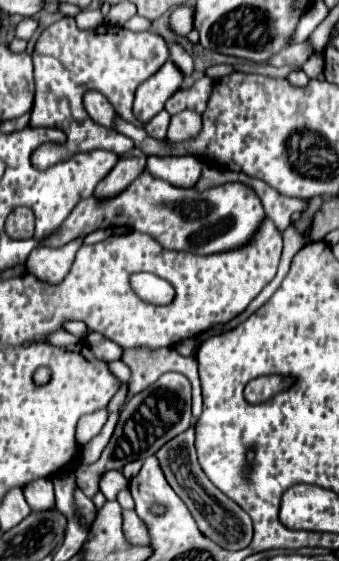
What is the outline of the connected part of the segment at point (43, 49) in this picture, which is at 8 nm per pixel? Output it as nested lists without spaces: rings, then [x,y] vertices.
[[[61,18],[55,24],[51,24],[47,30],[41,32],[35,52],[33,52],[33,66],[35,66],[35,104],[29,126],[53,126],[61,128],[67,134],[69,152],[67,156],[73,156],[83,150],[105,149],[122,155],[134,147],[134,142],[129,137],[120,134],[113,129],[107,129],[97,125],[88,116],[83,108],[83,94],[87,90],[99,90],[105,98],[111,98],[113,106],[117,106],[117,112],[121,118],[135,126],[143,126],[134,117],[132,112],[133,94],[135,88],[147,80],[151,74],[155,74],[169,58],[169,48],[165,40],[155,32],[131,32],[113,24],[101,24],[91,30],[79,30],[75,26],[73,18]]]

